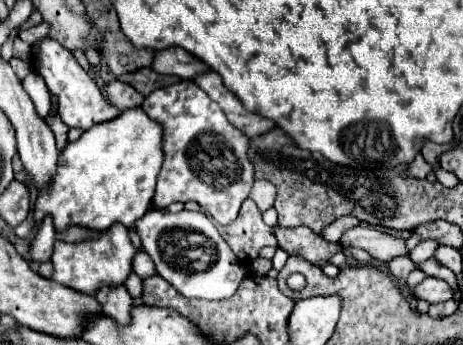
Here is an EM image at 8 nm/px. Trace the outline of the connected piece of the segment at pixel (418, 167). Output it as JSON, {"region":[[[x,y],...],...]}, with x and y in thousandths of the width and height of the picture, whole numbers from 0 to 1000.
{"region":[[[909,441],[896,452],[896,464],[883,475],[883,510],[892,516],[918,516],[927,499],[935,499],[935,481],[927,470],[918,470],[918,458],[909,452]]]}

